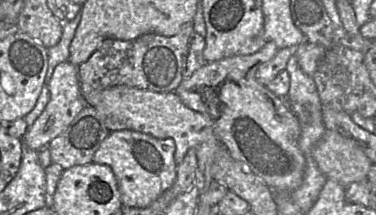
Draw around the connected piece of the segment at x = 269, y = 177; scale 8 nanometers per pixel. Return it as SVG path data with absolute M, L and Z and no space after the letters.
M269 40L251 55L234 55L206 62L191 76L184 77L174 91L185 106L203 114L210 121L215 135L231 157L258 176L274 194L294 191L302 183L305 172L305 158L299 149L300 124L297 117L283 98L272 93L267 85L260 84L256 79L259 66L273 59L278 51L276 44Z

